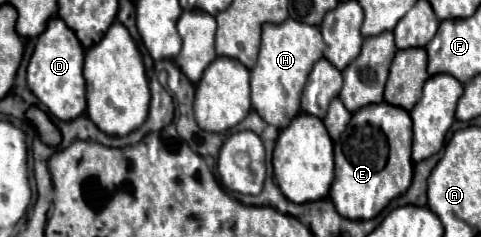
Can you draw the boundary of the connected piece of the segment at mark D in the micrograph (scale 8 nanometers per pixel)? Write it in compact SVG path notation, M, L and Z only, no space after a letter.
M54 16L36 40L36 48L28 64L28 88L58 120L74 120L86 110L86 82L82 76L82 66L82 44L78 42L76 34L62 22L62 18Z

